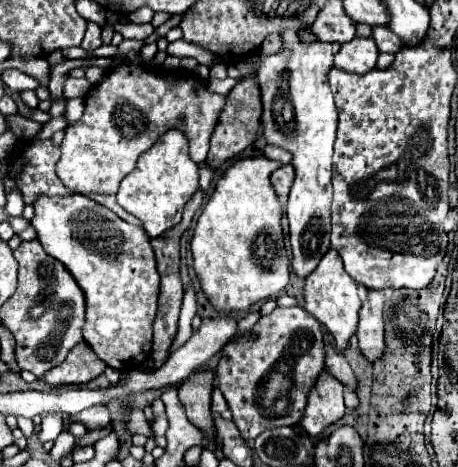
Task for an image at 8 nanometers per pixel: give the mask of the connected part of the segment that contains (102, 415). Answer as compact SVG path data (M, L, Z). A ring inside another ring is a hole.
M96 405L96 407L90 407L90 409L84 409L82 413L66 419L66 431L70 427L70 421L80 421L86 425L86 429L94 431L94 429L106 429L110 427L112 423L112 417L110 417L110 409L106 405Z

